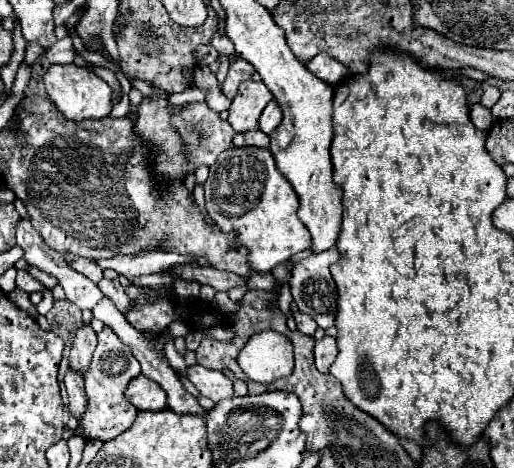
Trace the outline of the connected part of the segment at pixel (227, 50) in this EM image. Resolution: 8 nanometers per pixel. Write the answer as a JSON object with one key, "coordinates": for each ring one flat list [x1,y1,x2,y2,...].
{"coordinates":[[226,32,224,34,214,34,212,46,216,48,216,52,220,56,232,56,234,54,234,46,230,46,230,38,226,38]]}

